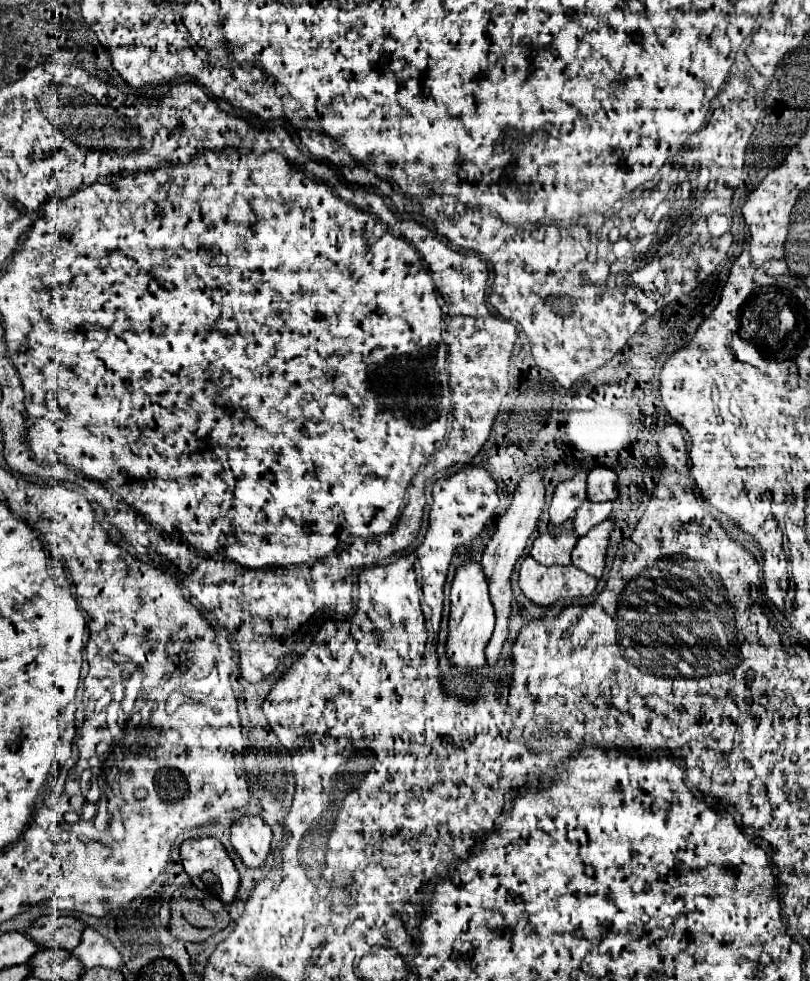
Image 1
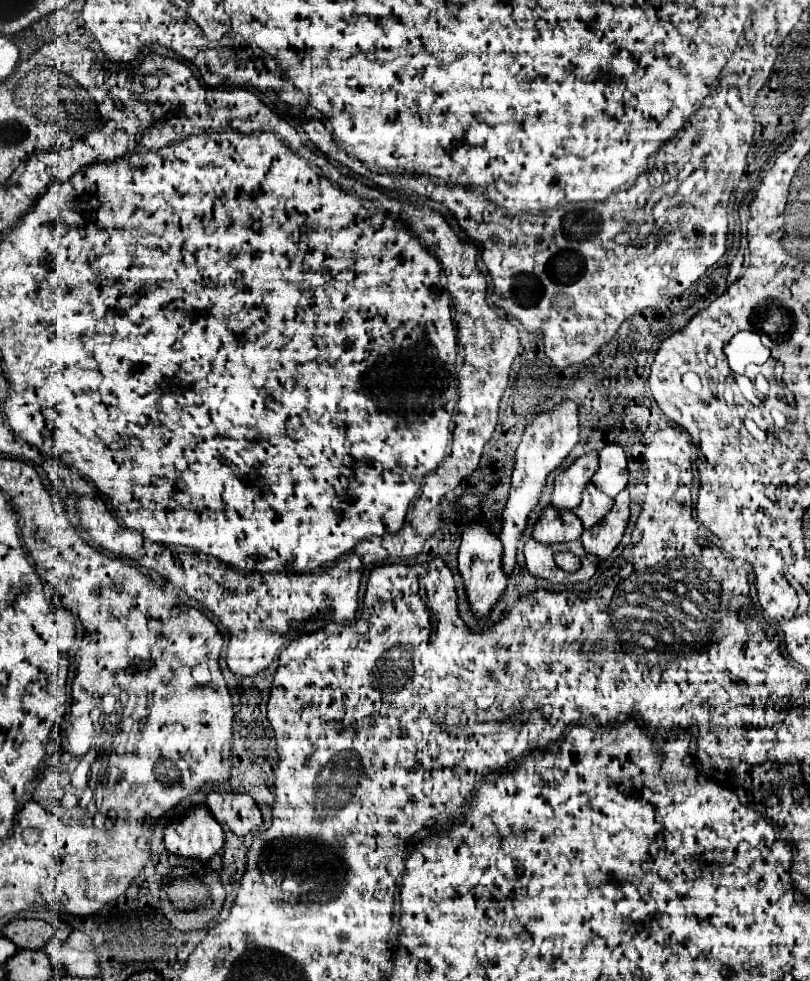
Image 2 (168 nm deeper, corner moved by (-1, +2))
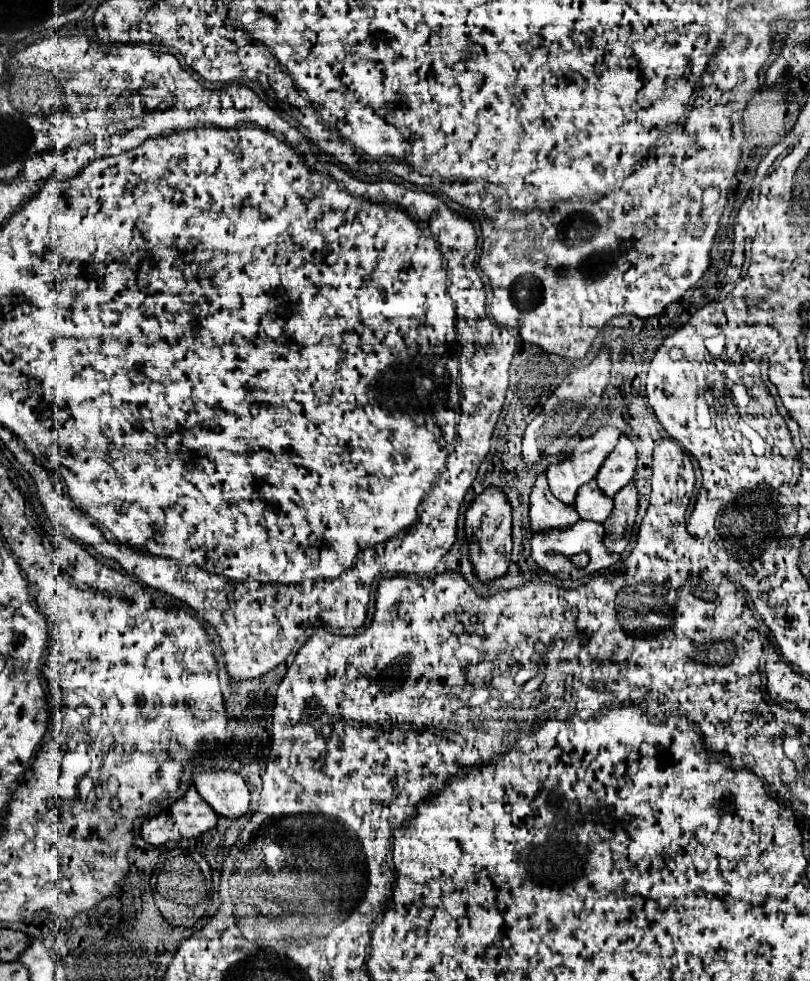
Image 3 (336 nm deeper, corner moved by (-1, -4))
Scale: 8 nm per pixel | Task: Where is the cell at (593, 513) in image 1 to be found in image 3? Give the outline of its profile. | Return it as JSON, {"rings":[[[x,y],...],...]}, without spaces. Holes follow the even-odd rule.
{"rings":[[[590,481],[578,489],[576,503],[574,503],[580,519],[590,519],[604,523],[612,511],[612,499],[598,491],[596,481]]]}

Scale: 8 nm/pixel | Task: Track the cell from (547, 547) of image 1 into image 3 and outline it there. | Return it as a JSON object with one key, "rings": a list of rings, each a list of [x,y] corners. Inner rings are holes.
{"rings":[[[538,475],[530,493],[530,529],[542,533],[548,529],[566,529],[578,521],[578,513],[572,505],[558,501],[548,483],[546,475]]]}

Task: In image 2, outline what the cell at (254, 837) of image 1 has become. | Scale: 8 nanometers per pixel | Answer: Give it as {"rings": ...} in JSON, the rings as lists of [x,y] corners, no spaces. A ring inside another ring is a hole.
{"rings":[[[210,791],[206,803],[216,821],[236,835],[250,835],[262,825],[260,809],[248,793]]]}

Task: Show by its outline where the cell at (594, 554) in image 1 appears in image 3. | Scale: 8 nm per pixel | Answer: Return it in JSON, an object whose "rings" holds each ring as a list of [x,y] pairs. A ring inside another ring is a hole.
{"rings":[[[628,483],[622,491],[614,495],[614,509],[610,513],[610,519],[606,519],[604,523],[606,533],[602,537],[602,543],[608,551],[622,553],[626,549],[634,529],[636,509],[638,509],[638,491],[632,483]]]}

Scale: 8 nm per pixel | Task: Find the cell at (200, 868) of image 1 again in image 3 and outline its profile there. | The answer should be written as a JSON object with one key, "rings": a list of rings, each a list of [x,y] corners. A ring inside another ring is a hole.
{"rings":[[[190,787],[184,797],[170,805],[170,815],[158,815],[142,825],[142,839],[154,847],[180,839],[194,841],[216,823],[214,809]]]}

